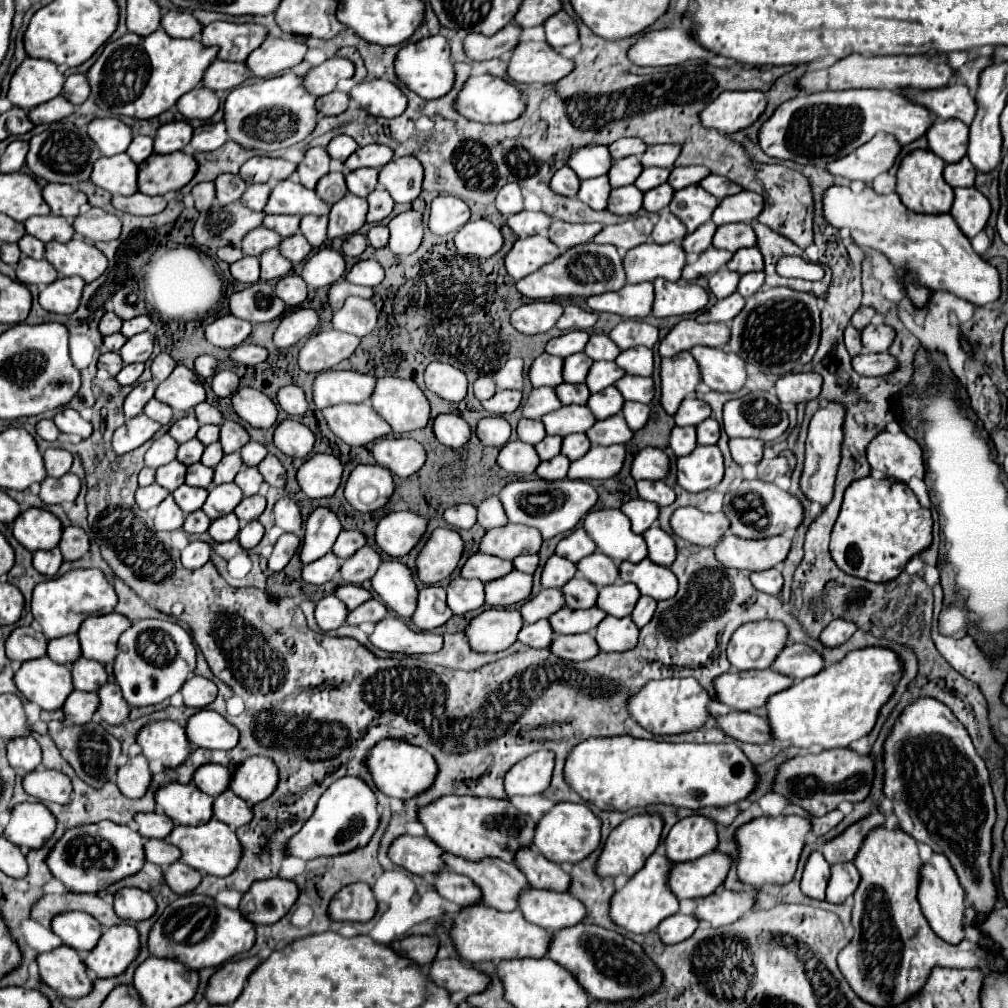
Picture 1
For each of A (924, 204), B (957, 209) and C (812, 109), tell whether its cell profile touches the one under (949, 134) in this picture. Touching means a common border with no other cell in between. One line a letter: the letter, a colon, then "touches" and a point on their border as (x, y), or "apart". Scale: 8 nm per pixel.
A: touches (937, 155)
B: apart
C: touches (929, 126)

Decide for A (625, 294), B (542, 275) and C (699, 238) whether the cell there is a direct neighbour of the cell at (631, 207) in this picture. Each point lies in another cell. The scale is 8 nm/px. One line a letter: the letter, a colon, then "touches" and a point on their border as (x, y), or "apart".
A: apart
B: apart
C: apart

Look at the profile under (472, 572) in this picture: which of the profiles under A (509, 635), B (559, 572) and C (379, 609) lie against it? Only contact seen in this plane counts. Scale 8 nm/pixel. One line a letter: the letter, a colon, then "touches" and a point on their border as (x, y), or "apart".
A: apart
B: apart
C: apart

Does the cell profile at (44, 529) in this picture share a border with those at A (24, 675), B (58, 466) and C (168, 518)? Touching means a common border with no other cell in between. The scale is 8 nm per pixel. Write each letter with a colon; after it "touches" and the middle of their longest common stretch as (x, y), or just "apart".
A: apart
B: apart
C: apart

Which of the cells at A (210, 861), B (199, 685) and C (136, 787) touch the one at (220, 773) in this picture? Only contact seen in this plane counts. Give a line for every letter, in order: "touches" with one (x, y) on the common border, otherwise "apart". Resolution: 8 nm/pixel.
A: apart
B: apart
C: apart

